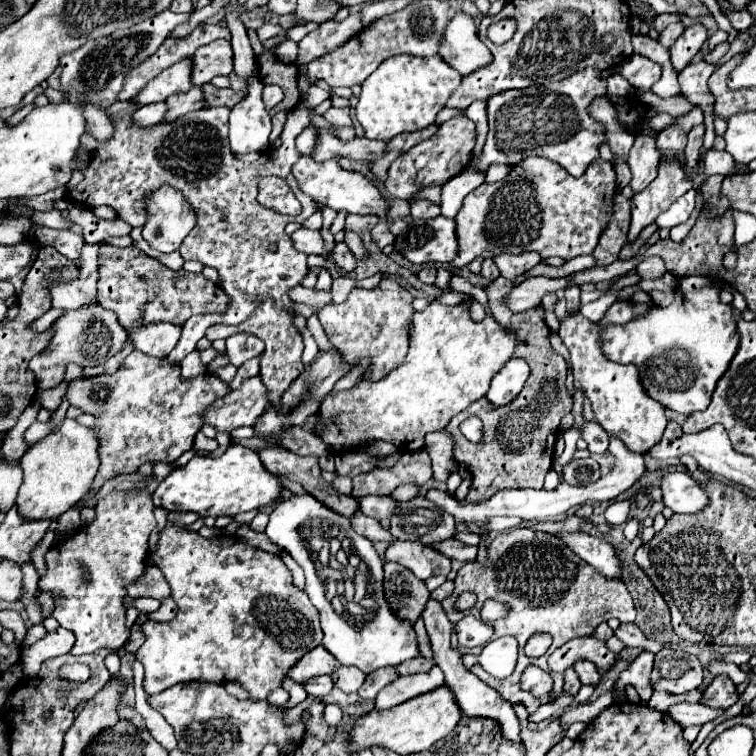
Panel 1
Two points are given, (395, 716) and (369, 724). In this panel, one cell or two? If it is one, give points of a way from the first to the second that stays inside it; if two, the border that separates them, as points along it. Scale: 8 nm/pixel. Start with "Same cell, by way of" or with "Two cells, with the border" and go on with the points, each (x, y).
Same cell, by way of (382, 724)

